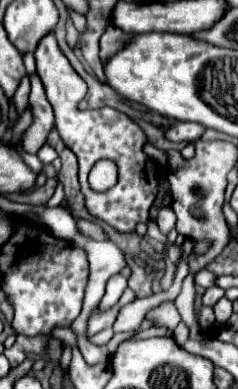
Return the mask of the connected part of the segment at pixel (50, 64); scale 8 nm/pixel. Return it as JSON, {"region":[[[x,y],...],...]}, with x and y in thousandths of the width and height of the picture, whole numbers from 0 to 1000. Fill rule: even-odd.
{"region":[[[227,85],[193,90],[168,100],[168,121],[143,131],[151,147],[151,183],[185,213],[193,249],[210,270],[227,275],[227,301],[235,301],[235,332],[252,337],[252,352],[269,368],[319,393],[328,404],[328,455],[336,455],[336,481],[361,506],[361,532],[370,542],[462,573],[496,594],[563,594],[580,568],[622,568],[622,537],[655,506],[655,434],[613,414],[622,398],[597,388],[613,368],[605,337],[546,311],[521,290],[471,280],[471,275],[429,275],[387,280],[387,285],[336,285],[336,239],[353,239],[353,203],[311,183],[294,157],[269,147],[252,131]],[[454,404],[492,424],[496,458],[479,481],[462,481],[437,496],[403,496],[370,476],[370,447],[403,414]]]}

